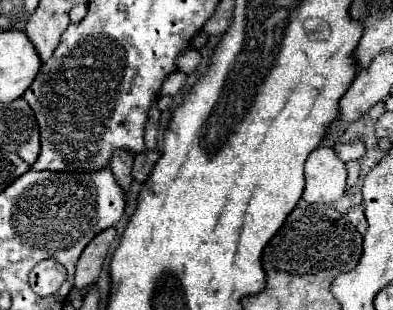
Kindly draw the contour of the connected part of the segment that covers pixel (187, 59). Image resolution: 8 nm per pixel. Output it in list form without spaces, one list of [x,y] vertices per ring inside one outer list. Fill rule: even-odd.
[[[189,47],[185,53],[181,53],[181,57],[177,59],[177,69],[179,71],[183,71],[183,73],[191,73],[191,71],[195,71],[195,67],[199,65],[199,51],[197,49],[193,49],[193,47]]]

